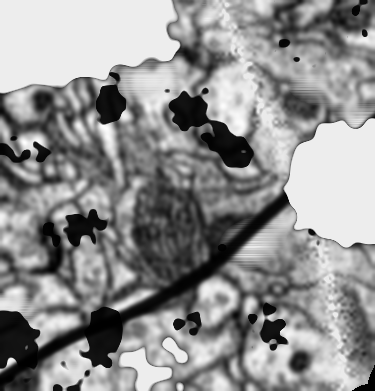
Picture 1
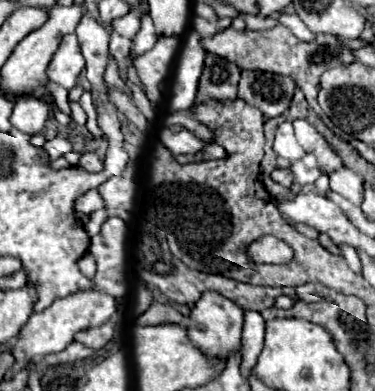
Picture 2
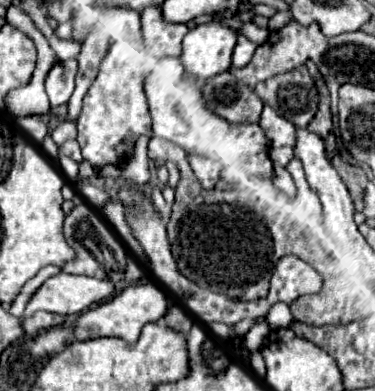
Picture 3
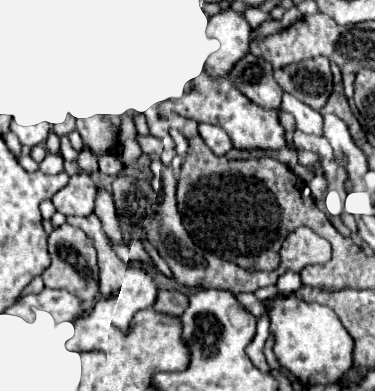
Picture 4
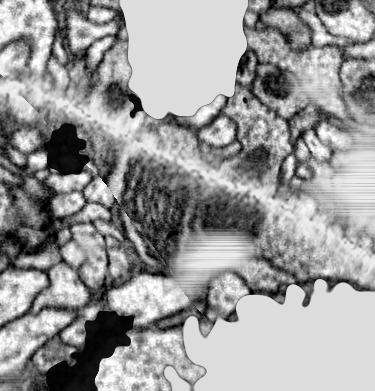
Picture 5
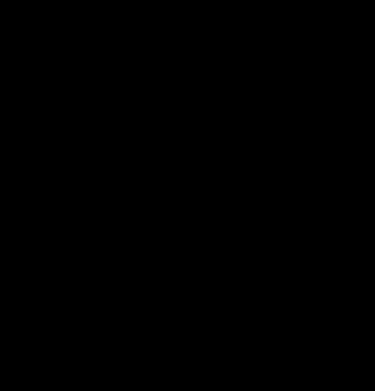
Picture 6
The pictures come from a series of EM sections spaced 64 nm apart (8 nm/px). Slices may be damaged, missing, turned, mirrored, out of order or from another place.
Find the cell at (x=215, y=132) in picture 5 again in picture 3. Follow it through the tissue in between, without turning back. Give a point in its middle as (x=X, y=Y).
(x=208, y=172)

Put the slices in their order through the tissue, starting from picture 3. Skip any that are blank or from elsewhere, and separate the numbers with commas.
3, 4, 2, 1, 5

